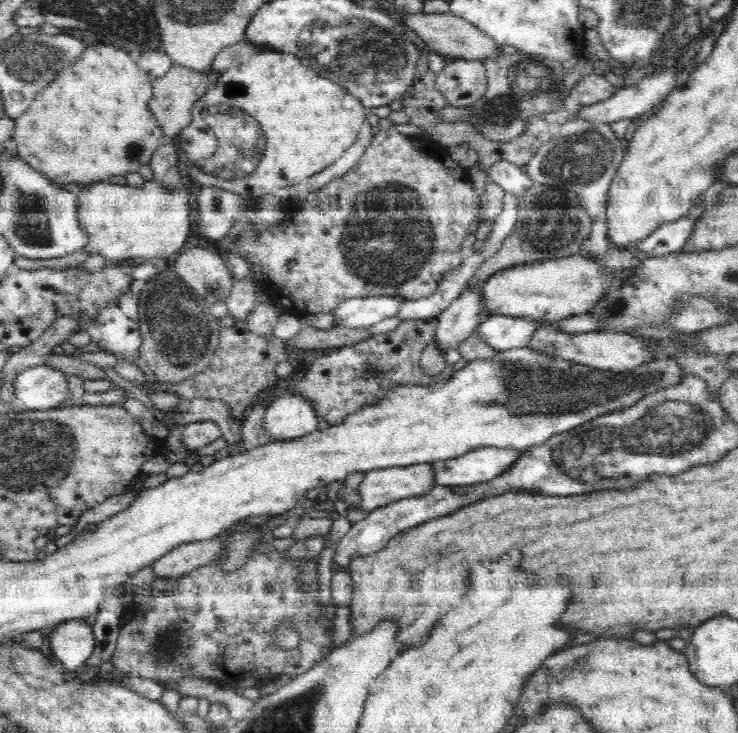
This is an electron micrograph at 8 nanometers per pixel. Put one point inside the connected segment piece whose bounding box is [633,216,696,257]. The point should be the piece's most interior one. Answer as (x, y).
(671, 236)

